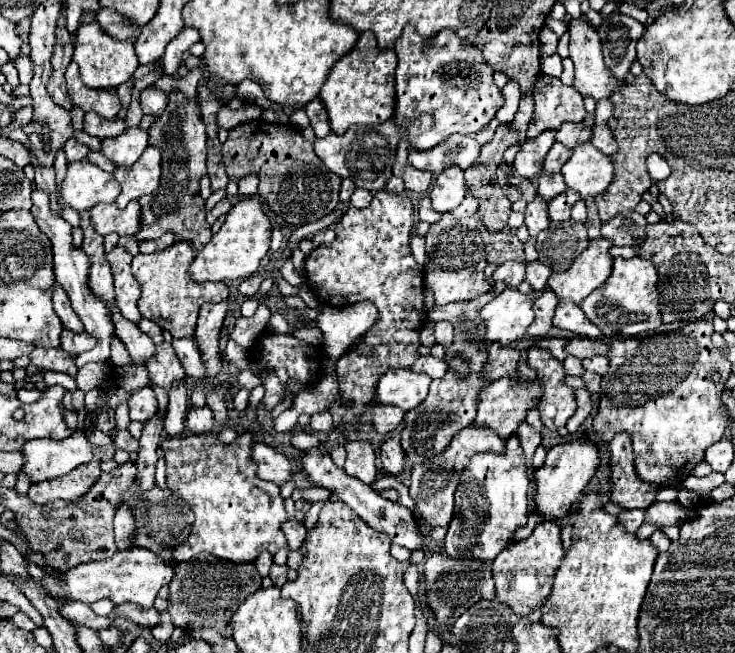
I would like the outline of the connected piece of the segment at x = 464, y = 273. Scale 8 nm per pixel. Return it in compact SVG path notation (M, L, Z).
M444 212L426 234L426 256L426 286L434 292L436 304L442 306L490 292L490 286L484 280L484 268L488 264L504 264L510 258L524 258L524 244L516 234L488 232L480 214L456 220L450 212Z

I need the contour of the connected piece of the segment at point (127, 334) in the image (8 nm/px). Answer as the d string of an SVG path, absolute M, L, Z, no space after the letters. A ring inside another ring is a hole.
M116 304L110 306L110 312L112 312L112 320L114 320L114 324L116 324L116 336L118 336L120 342L126 346L130 358L132 358L134 362L138 362L138 364L140 364L140 362L146 362L146 360L150 358L150 354L154 354L154 346L156 346L156 344L154 344L142 330L138 330L138 326L136 326L134 322L126 320L126 318L120 314L120 310L118 310Z

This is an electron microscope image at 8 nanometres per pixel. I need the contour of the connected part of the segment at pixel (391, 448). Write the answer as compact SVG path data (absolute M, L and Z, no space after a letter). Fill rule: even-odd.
M398 432L382 444L380 460L382 460L382 472L384 472L384 474L398 476L398 474L404 472L404 450L402 450L402 446L400 446L400 436L398 436Z

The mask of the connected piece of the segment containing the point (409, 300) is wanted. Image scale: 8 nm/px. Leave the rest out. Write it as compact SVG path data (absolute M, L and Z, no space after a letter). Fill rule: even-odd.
M380 190L374 194L368 208L358 210L354 206L348 206L340 222L336 224L334 232L336 238L330 244L322 244L316 250L312 250L304 260L304 272L308 288L318 296L318 302L324 306L350 306L362 300L370 300L378 308L378 320L376 324L360 336L346 354L334 364L334 370L338 374L338 400L340 404L352 406L354 414L360 416L366 412L366 406L372 404L376 398L376 384L382 372L390 368L410 368L414 360L420 356L420 330L424 322L428 320L426 308L424 308L424 272L414 260L414 254L410 250L410 234L414 226L414 208L406 194L394 194L388 190Z

